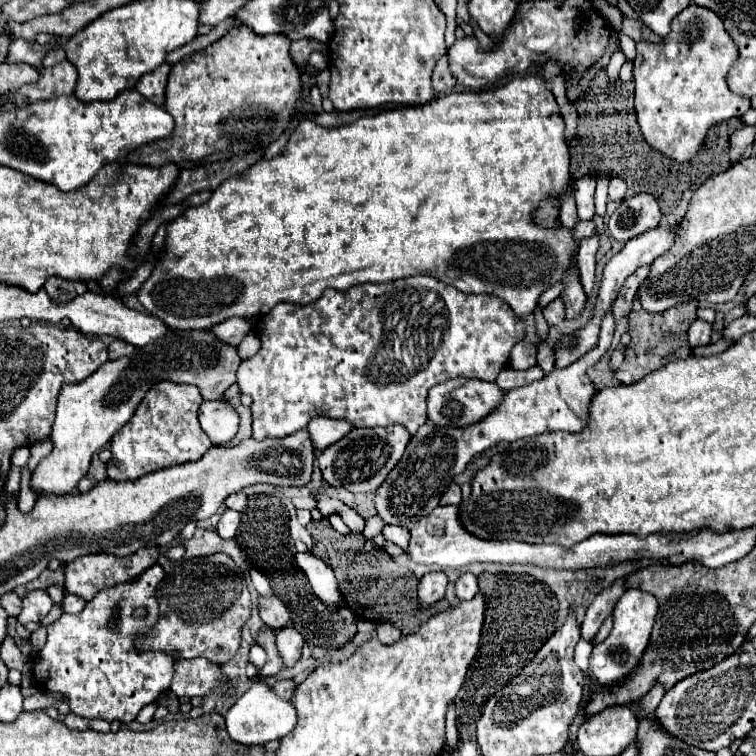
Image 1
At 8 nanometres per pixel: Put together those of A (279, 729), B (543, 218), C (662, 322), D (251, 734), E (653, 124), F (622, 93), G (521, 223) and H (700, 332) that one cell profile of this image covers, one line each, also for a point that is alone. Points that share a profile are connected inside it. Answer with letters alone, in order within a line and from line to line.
A D
B
C
E
F
G
H

